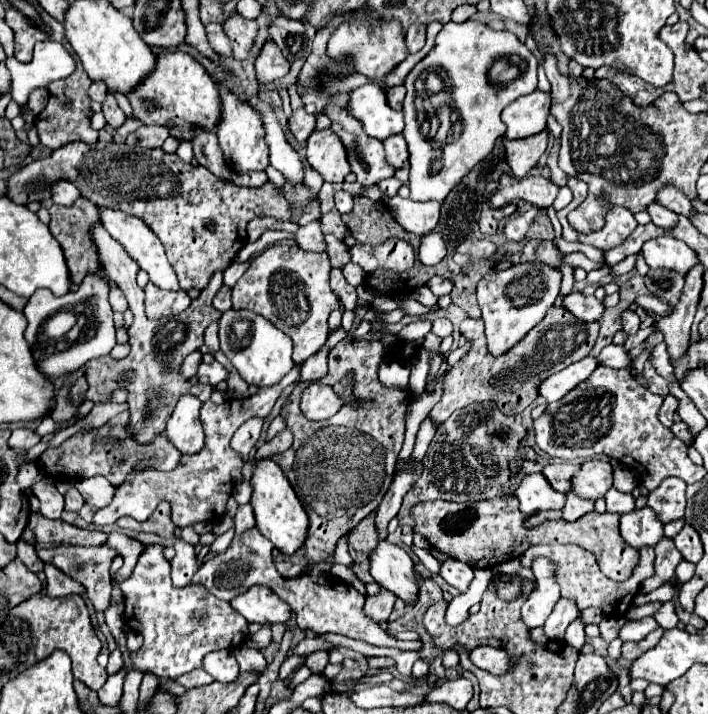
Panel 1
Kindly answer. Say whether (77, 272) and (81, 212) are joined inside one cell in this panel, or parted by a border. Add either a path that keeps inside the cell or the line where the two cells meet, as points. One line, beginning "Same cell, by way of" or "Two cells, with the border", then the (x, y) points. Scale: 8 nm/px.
Same cell, by way of (76, 242)

